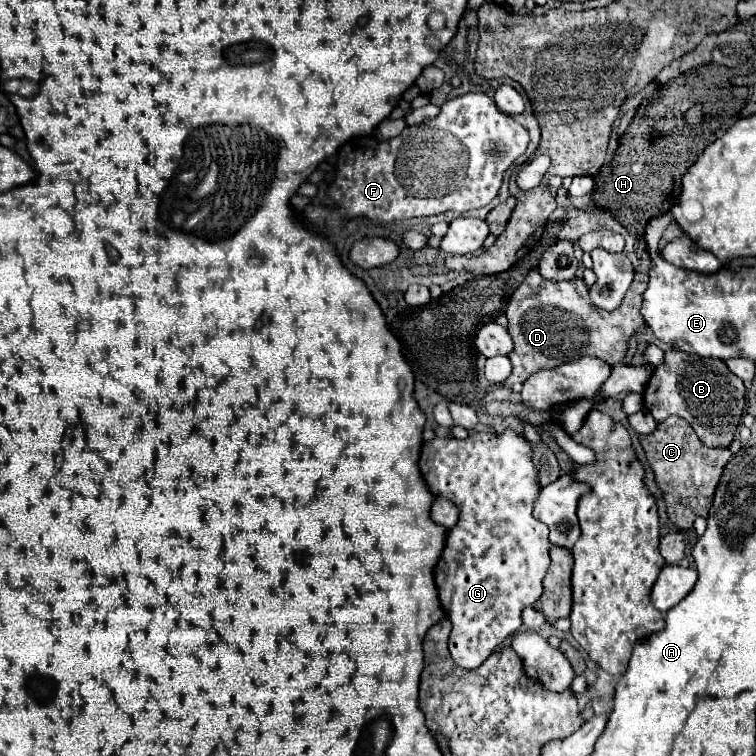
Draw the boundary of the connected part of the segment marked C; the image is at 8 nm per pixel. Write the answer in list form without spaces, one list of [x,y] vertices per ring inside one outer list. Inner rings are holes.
[[[675,415],[659,423],[653,433],[639,435],[639,439],[647,453],[647,461],[655,471],[657,485],[665,495],[669,519],[683,531],[693,529],[697,517],[707,517],[717,483],[733,453],[729,449],[711,449],[703,445],[691,425]]]

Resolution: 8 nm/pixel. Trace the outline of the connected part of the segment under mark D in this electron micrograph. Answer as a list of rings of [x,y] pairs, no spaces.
[[[531,269],[525,281],[511,295],[507,305],[509,331],[515,339],[515,349],[509,359],[513,363],[513,373],[503,383],[511,389],[515,383],[527,381],[529,375],[541,369],[553,369],[569,361],[577,361],[585,355],[599,357],[609,365],[623,361],[627,351],[627,341],[639,331],[645,331],[645,321],[639,313],[641,297],[647,289],[649,275],[635,273],[633,283],[615,311],[603,311],[593,305],[589,297],[589,287],[583,279],[573,281],[547,281],[537,269]]]

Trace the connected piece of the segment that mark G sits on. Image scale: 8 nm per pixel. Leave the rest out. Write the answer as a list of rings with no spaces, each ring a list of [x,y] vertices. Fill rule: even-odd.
[[[515,431],[503,435],[473,433],[467,439],[433,439],[423,443],[419,467],[429,489],[437,497],[453,501],[461,515],[459,523],[449,529],[443,555],[435,567],[435,583],[441,605],[453,625],[449,635],[449,651],[453,661],[463,669],[477,669],[497,645],[513,635],[521,625],[521,611],[533,605],[543,593],[543,577],[549,567],[549,529],[539,523],[531,511],[535,495],[539,495],[537,467],[531,461],[531,445]]]

